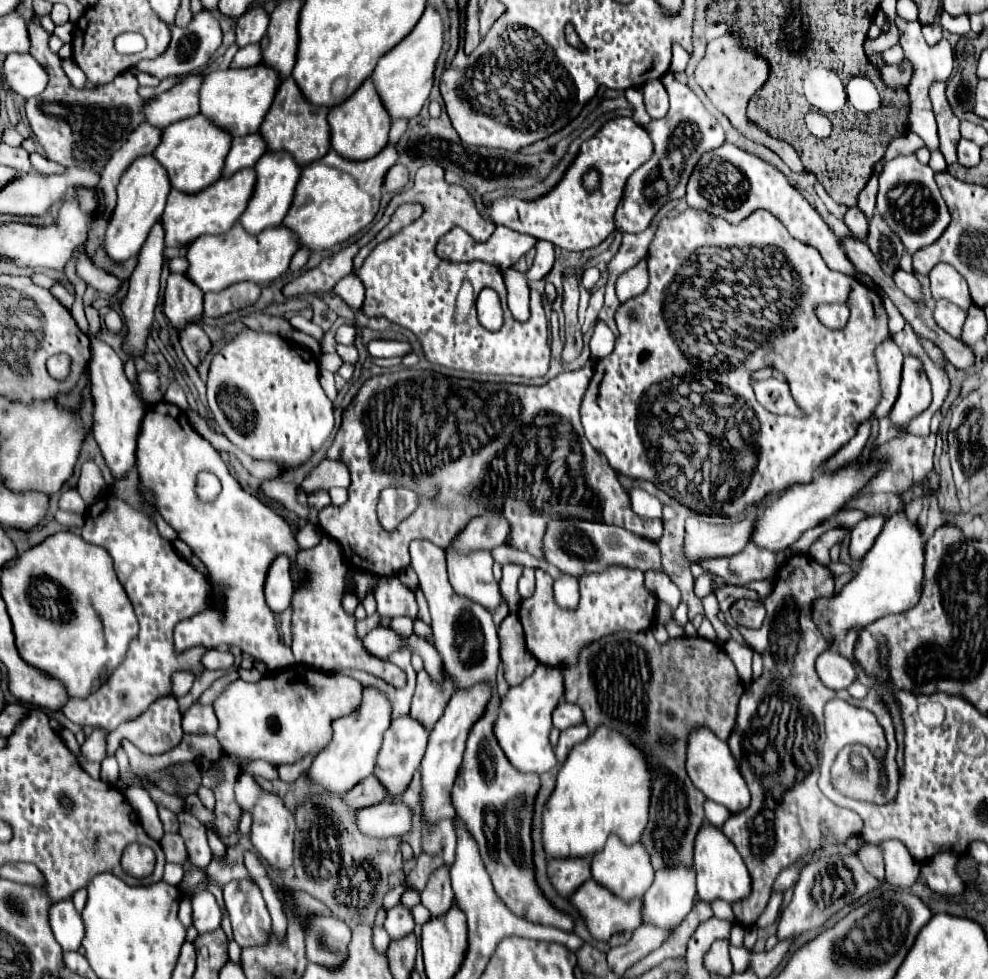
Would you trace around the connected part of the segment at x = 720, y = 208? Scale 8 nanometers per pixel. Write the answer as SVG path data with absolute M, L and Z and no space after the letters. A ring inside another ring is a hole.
M724 142L720 148L702 154L700 162L694 166L690 174L690 180L686 186L686 202L688 206L706 210L712 216L722 216L732 224L740 222L754 210L764 208L772 212L776 218L780 218L780 222L784 222L784 226L790 230L790 234L796 240L818 248L830 270L856 278L856 270L852 262L848 260L840 240L826 226L822 216L808 204L808 200L786 180L786 176L778 168L736 148L730 142Z

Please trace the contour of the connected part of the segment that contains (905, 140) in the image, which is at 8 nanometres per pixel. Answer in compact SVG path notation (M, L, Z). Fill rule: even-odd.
M906 132L904 136L900 136L900 138L896 138L896 140L890 142L890 146L888 146L888 150L886 150L886 154L884 154L884 158L876 164L874 172L880 174L880 170L882 170L882 166L884 166L886 160L896 158L896 156L900 156L900 154L910 154L910 152L914 154L914 152L916 152L918 148L922 148L922 146L924 146L922 138L918 138L914 132Z

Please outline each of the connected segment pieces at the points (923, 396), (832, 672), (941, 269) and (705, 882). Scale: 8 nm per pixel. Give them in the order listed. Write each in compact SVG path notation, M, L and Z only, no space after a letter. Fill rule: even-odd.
M906 356L900 396L890 412L890 418L894 420L894 424L906 428L914 416L918 416L922 410L930 406L930 402L932 402L930 380L924 372L922 362L916 356Z
M826 650L816 660L816 672L818 672L820 680L832 690L842 690L856 682L854 664L848 658L844 658L842 654L838 654L836 650Z
M938 264L930 272L930 292L934 300L948 300L962 310L968 310L972 304L966 280L958 276L952 266L946 264Z
M702 826L694 846L694 870L698 876L698 898L704 902L724 900L728 904L740 902L750 896L752 882L742 856L736 852L734 844L714 826Z

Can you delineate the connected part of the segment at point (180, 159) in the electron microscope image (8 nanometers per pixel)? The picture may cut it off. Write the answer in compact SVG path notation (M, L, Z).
M196 114L192 118L184 118L180 122L170 124L162 132L162 142L158 150L154 150L154 156L158 162L162 162L162 166L166 166L172 188L186 194L196 194L214 184L222 176L224 160L230 146L232 136L226 130L214 126L214 122L210 122L210 118L206 118L204 114Z

